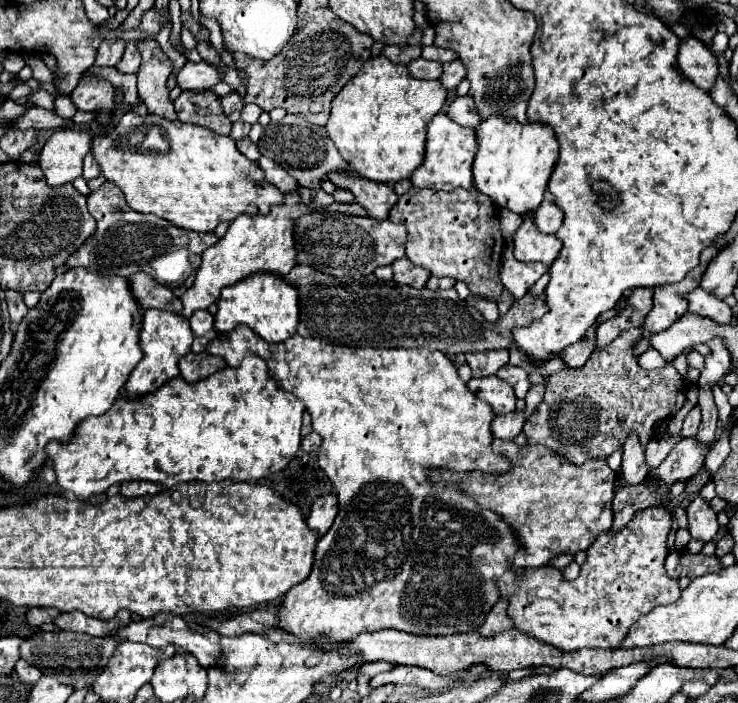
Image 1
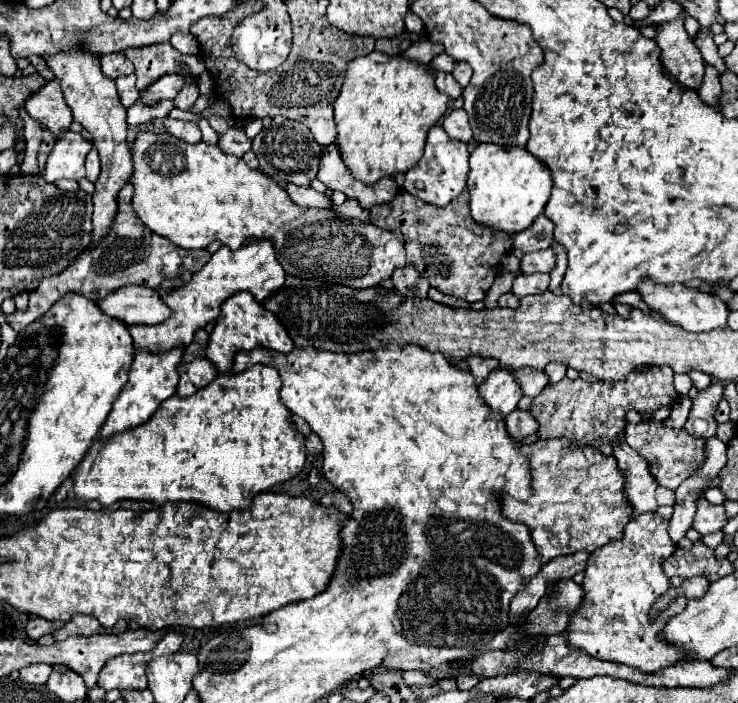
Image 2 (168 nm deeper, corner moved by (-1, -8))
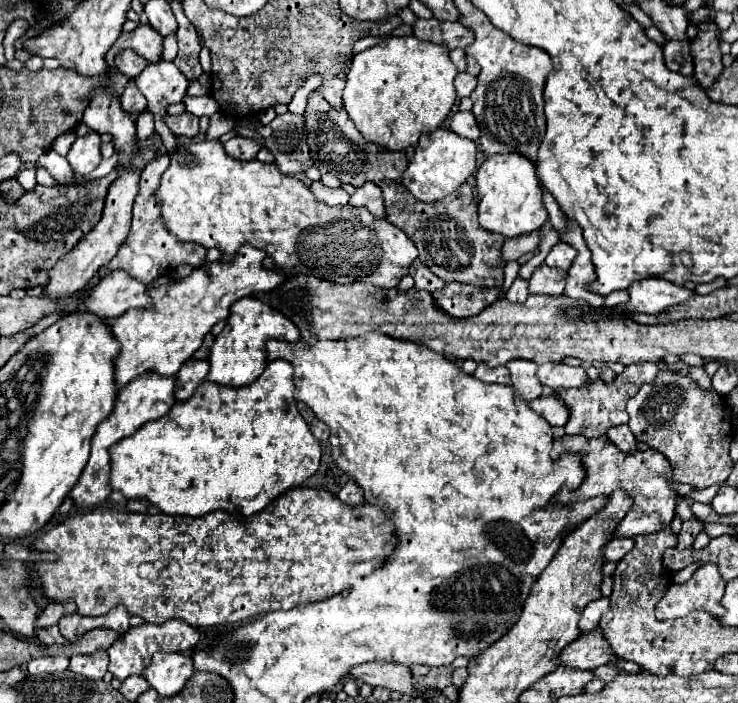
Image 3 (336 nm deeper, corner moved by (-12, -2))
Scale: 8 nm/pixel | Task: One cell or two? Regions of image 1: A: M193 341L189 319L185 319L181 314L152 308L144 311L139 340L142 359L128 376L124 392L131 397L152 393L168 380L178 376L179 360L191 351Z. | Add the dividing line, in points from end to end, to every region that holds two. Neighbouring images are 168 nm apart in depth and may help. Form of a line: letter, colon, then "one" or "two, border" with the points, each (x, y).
A: one

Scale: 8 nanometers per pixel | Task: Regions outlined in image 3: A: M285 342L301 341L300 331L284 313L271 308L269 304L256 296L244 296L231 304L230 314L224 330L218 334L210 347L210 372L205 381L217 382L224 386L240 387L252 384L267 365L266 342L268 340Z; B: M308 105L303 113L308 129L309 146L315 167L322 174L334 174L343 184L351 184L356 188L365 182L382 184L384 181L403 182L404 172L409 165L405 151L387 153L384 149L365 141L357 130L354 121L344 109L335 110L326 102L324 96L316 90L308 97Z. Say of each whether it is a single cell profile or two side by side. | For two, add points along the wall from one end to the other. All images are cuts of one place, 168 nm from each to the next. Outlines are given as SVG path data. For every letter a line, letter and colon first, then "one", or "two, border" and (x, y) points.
A: one
B: one

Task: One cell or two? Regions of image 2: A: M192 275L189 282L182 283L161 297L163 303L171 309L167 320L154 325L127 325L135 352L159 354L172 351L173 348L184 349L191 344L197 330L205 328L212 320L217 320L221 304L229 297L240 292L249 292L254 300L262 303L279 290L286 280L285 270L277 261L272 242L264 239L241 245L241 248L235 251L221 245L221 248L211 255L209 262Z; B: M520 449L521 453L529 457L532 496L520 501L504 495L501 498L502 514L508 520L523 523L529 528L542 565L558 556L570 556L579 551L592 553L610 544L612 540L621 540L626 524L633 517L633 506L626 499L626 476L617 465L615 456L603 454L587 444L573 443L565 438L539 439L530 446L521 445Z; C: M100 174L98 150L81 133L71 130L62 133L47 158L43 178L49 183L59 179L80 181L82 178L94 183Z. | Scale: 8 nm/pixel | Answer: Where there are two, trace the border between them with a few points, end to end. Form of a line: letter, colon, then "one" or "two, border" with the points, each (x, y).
A: one
B: one
C: two, border (93, 147), (86, 154), (83, 163), (86, 176)

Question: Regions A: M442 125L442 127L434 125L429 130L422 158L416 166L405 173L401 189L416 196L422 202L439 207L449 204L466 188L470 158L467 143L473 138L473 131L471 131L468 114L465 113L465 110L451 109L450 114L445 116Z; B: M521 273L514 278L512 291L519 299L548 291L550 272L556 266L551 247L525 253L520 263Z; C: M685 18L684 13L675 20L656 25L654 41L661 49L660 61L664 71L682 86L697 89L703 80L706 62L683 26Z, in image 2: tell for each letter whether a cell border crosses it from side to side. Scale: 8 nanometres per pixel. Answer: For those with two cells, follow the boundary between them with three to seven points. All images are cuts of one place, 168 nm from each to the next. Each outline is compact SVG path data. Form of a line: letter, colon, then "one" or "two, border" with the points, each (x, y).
A: two, border (442, 127), (450, 137), (466, 143)
B: two, border (521, 273), (535, 273), (549, 273)
C: one

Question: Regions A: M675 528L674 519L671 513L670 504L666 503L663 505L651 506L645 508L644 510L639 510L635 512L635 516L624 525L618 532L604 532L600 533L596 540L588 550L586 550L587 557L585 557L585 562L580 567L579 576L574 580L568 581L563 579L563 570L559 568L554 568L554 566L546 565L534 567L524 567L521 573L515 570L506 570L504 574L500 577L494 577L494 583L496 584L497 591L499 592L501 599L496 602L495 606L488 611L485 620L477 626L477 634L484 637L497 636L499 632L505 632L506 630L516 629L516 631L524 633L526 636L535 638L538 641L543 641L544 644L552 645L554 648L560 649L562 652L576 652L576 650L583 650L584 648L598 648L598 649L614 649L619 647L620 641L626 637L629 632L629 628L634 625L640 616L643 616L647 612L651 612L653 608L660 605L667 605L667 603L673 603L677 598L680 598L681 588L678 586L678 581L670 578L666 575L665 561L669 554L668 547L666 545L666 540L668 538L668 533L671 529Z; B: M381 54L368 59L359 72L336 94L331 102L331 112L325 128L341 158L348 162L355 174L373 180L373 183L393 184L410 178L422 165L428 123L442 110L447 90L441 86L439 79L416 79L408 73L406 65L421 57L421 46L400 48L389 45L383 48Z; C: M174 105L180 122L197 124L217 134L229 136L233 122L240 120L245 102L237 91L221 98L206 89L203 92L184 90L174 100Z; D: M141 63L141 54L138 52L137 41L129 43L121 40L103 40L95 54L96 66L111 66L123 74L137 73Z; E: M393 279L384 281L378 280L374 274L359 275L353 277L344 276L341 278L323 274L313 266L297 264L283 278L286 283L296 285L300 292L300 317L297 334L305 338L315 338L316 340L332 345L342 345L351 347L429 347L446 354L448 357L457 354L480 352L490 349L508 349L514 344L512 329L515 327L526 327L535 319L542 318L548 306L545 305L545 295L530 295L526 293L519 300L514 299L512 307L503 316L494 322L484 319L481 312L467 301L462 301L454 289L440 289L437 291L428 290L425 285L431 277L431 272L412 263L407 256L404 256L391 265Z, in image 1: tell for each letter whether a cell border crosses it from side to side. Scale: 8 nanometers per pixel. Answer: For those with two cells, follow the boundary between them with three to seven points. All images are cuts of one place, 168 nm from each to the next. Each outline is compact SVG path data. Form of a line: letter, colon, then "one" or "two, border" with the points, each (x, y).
A: two, border (501, 599), (506, 602), (505, 612), (512, 622), (513, 628)
B: two, border (382, 55), (385, 55), (391, 61), (405, 65)
C: two, border (221, 98), (221, 108), (232, 123)
D: two, border (126, 43), (121, 55), (116, 66)
E: two, border (392, 279), (397, 283), (419, 288), (424, 287)

